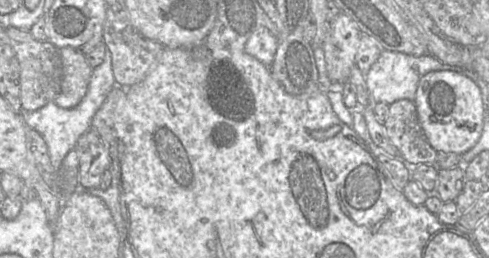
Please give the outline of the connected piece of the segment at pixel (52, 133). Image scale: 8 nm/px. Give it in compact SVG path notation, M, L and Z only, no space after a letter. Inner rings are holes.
M106 49L103 62L93 68L88 90L81 102L74 108L65 109L50 102L39 110L28 112L22 110L20 116L29 129L36 130L47 144L51 164L60 168L66 154L75 149L77 141L91 126L95 113L105 101L110 90L117 85L112 71L111 53Z

